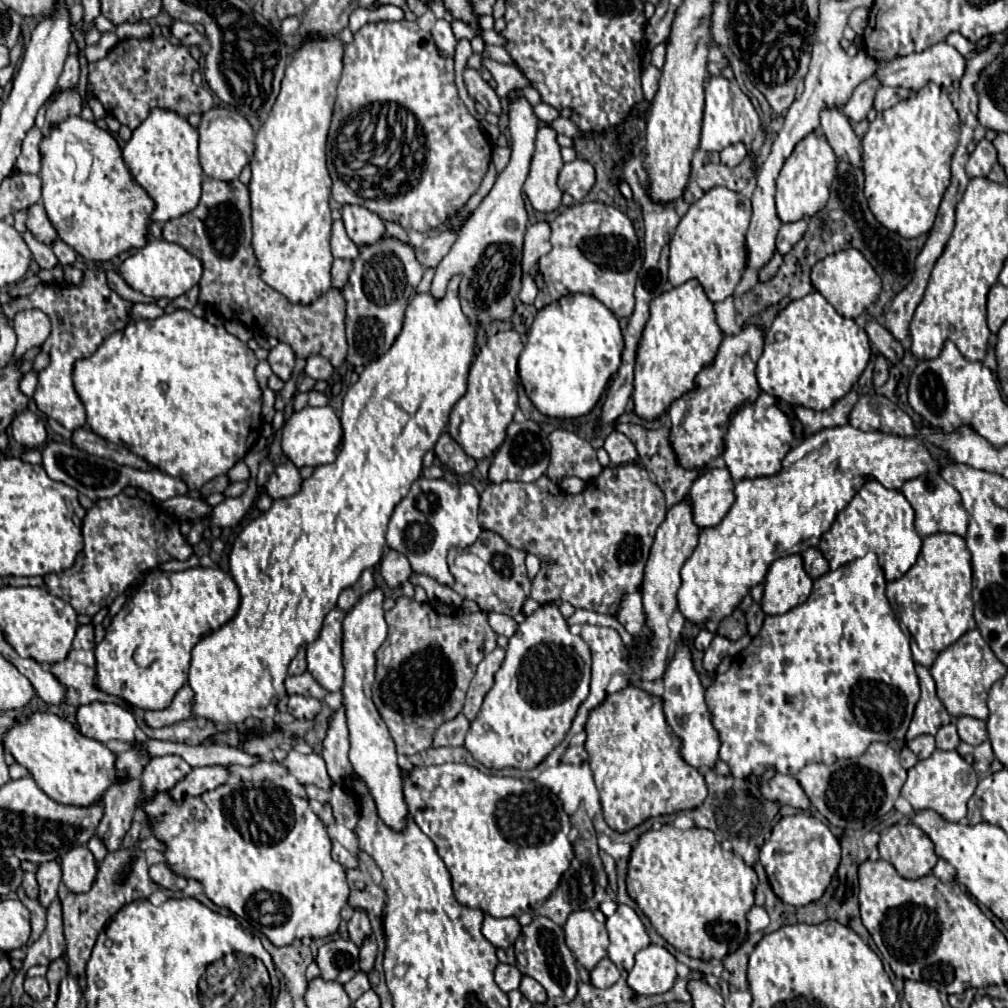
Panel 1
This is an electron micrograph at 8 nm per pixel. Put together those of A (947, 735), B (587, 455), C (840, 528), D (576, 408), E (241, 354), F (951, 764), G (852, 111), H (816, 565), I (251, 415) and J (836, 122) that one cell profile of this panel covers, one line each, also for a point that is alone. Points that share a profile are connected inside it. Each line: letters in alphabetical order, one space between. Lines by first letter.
A
B
C
D
E I
F
G
H
J

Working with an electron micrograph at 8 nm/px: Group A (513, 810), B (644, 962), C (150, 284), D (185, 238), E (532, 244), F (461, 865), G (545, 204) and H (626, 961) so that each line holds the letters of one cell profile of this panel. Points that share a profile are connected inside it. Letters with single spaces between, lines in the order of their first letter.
A F
B
C
D
E
G
H

